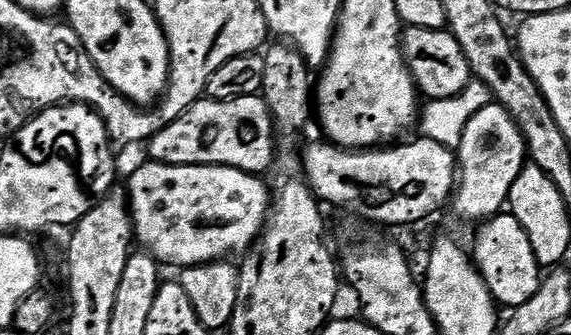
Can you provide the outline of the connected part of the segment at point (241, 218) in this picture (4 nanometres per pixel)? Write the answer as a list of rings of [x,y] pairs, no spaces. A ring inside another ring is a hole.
[[[144,161],[144,166],[139,166],[131,174],[131,190],[129,189],[129,209],[131,211],[131,220],[133,223],[133,234],[144,251],[150,254],[156,262],[171,266],[179,266],[178,268],[186,268],[188,266],[200,266],[206,262],[217,262],[220,260],[230,259],[231,254],[242,255],[255,245],[259,235],[263,232],[263,226],[267,223],[267,216],[271,209],[273,201],[272,191],[262,181],[262,177],[246,174],[244,170],[238,170],[232,166],[170,166],[169,164],[161,164],[160,162]]]

